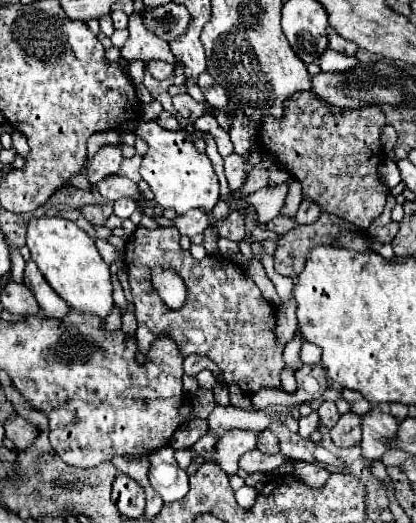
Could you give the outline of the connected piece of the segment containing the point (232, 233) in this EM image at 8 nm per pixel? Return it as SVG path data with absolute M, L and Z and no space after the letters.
M236 209L236 211L230 211L226 219L222 221L214 221L214 227L218 229L218 233L226 239L232 239L232 241L240 241L244 239L244 209Z

